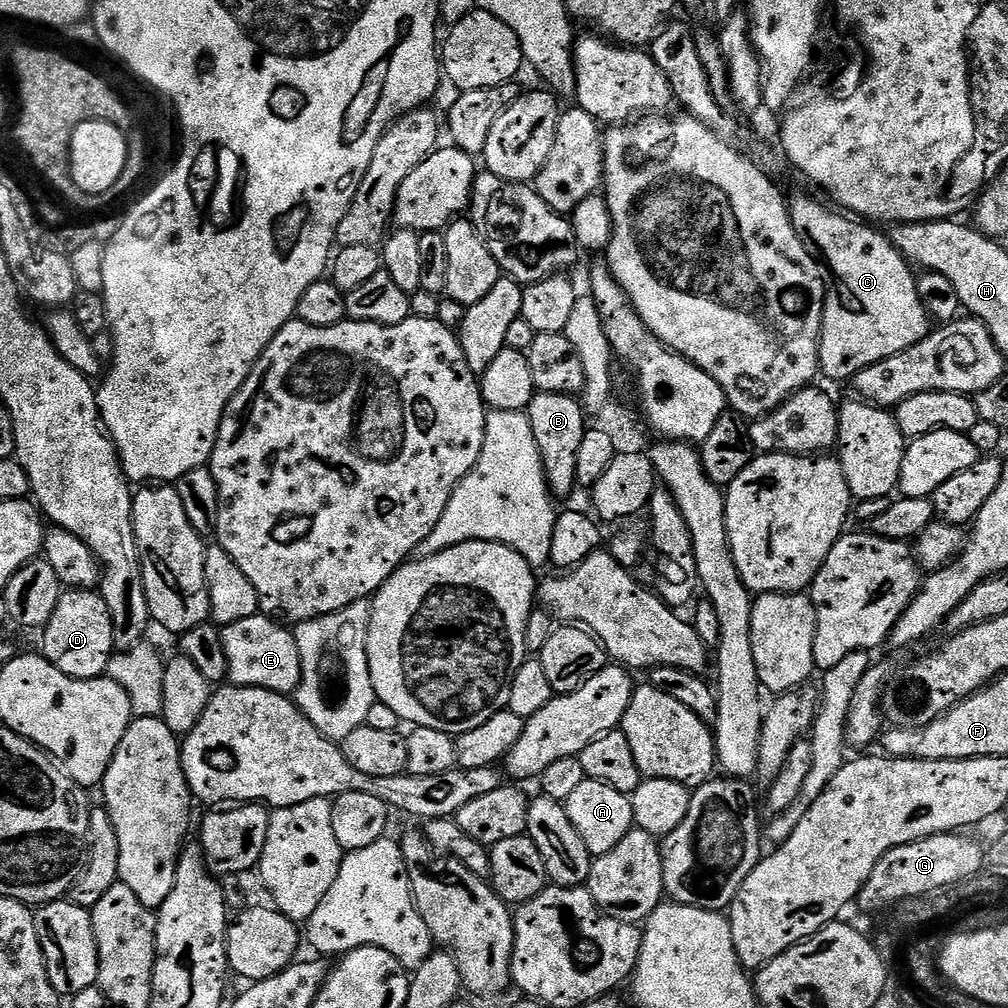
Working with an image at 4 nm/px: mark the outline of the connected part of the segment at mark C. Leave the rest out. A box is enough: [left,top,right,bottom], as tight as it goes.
[788,196,930,381]

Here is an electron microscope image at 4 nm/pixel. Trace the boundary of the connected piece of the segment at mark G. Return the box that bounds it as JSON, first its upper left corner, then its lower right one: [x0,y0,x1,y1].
[859,834,986,912]

